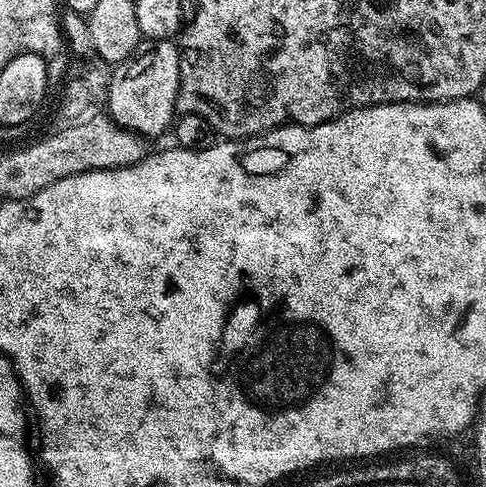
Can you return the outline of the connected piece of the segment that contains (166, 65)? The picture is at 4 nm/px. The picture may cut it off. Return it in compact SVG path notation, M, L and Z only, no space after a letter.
M157 40L151 46L141 47L135 56L115 65L111 71L106 112L116 125L128 128L141 138L160 136L167 128L169 131L178 112L176 95L180 89L179 47L172 40Z

